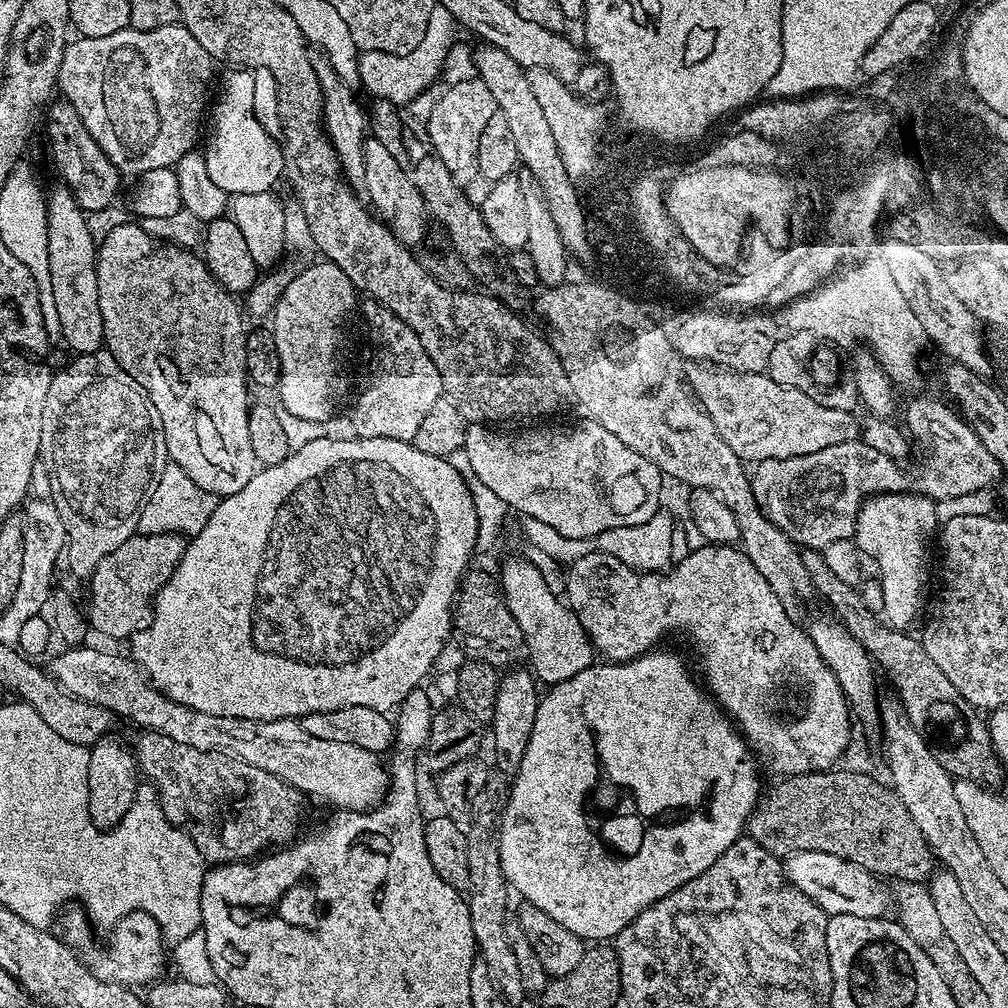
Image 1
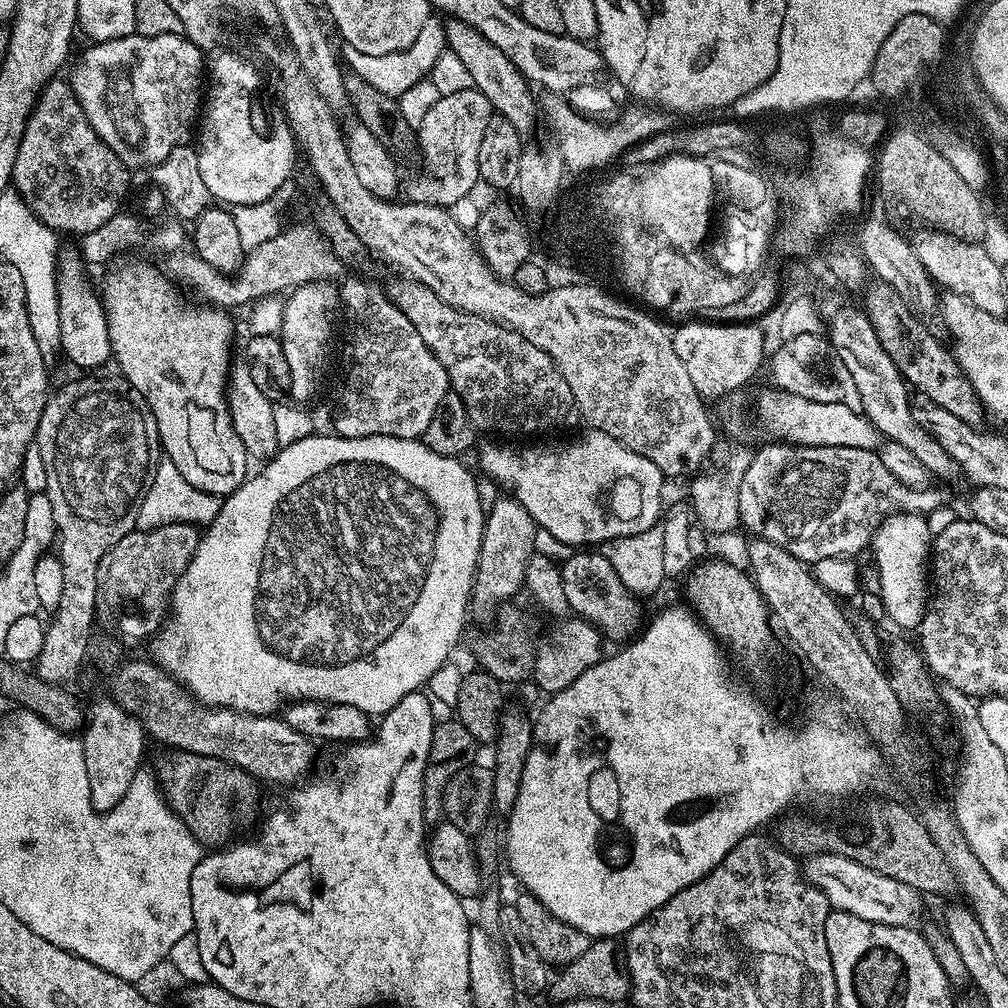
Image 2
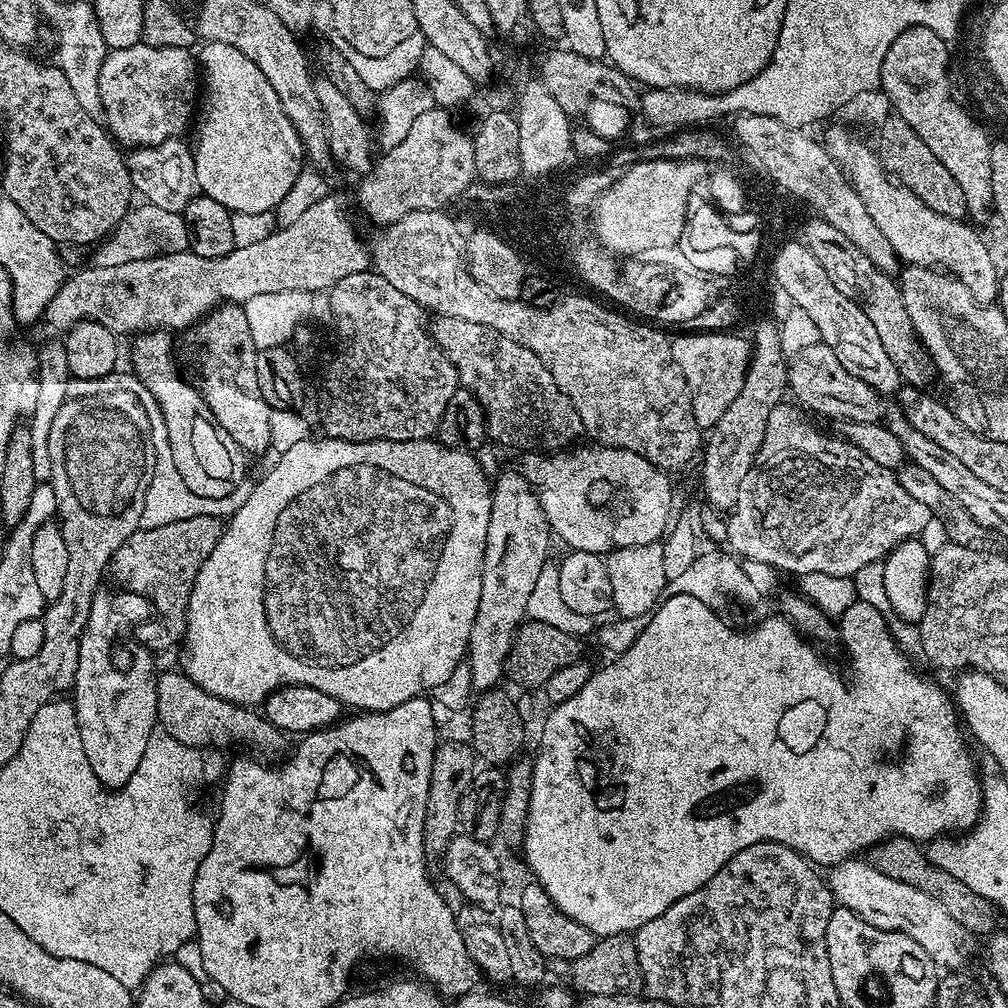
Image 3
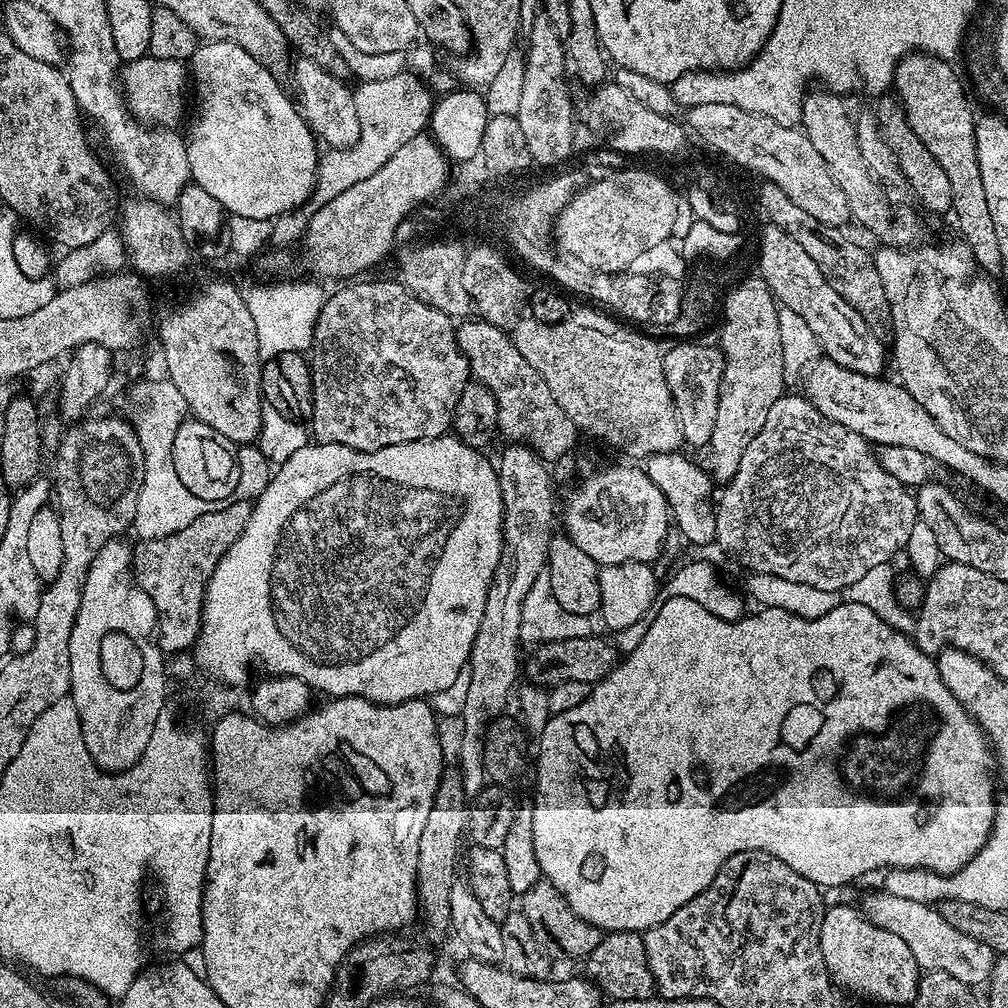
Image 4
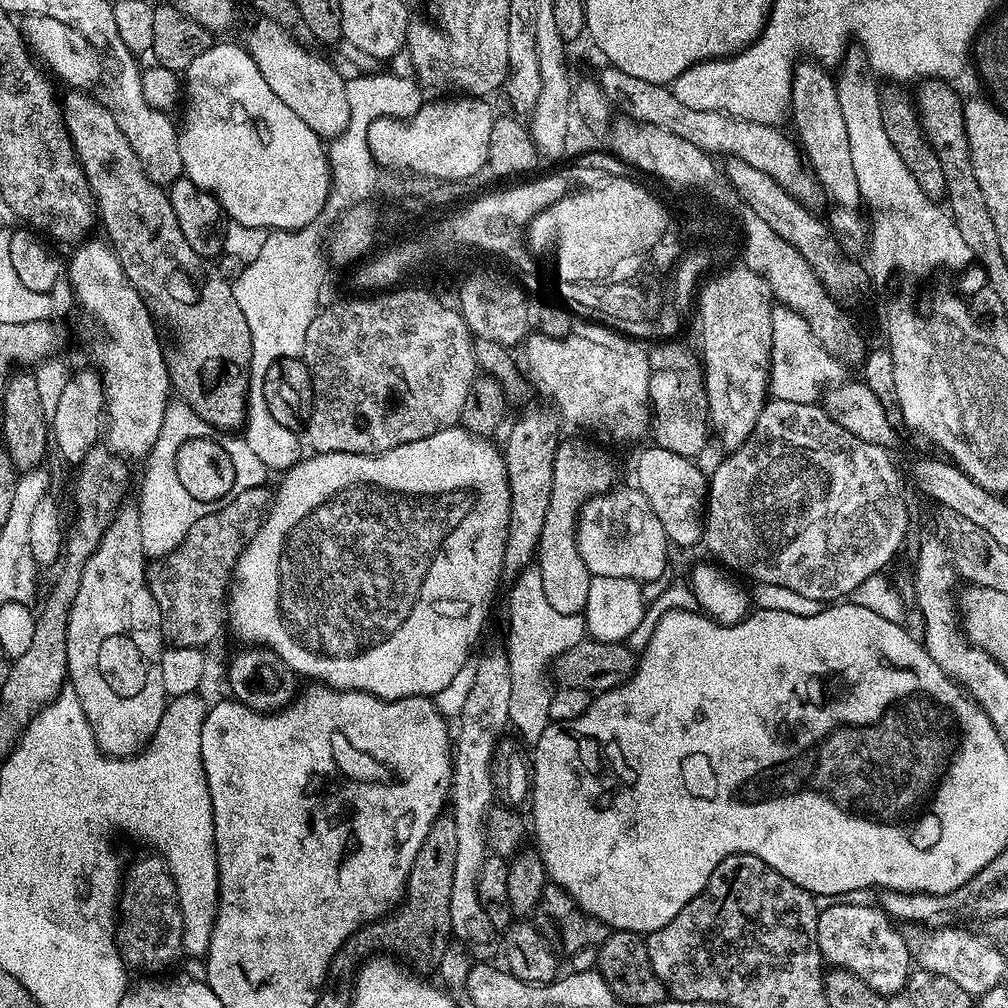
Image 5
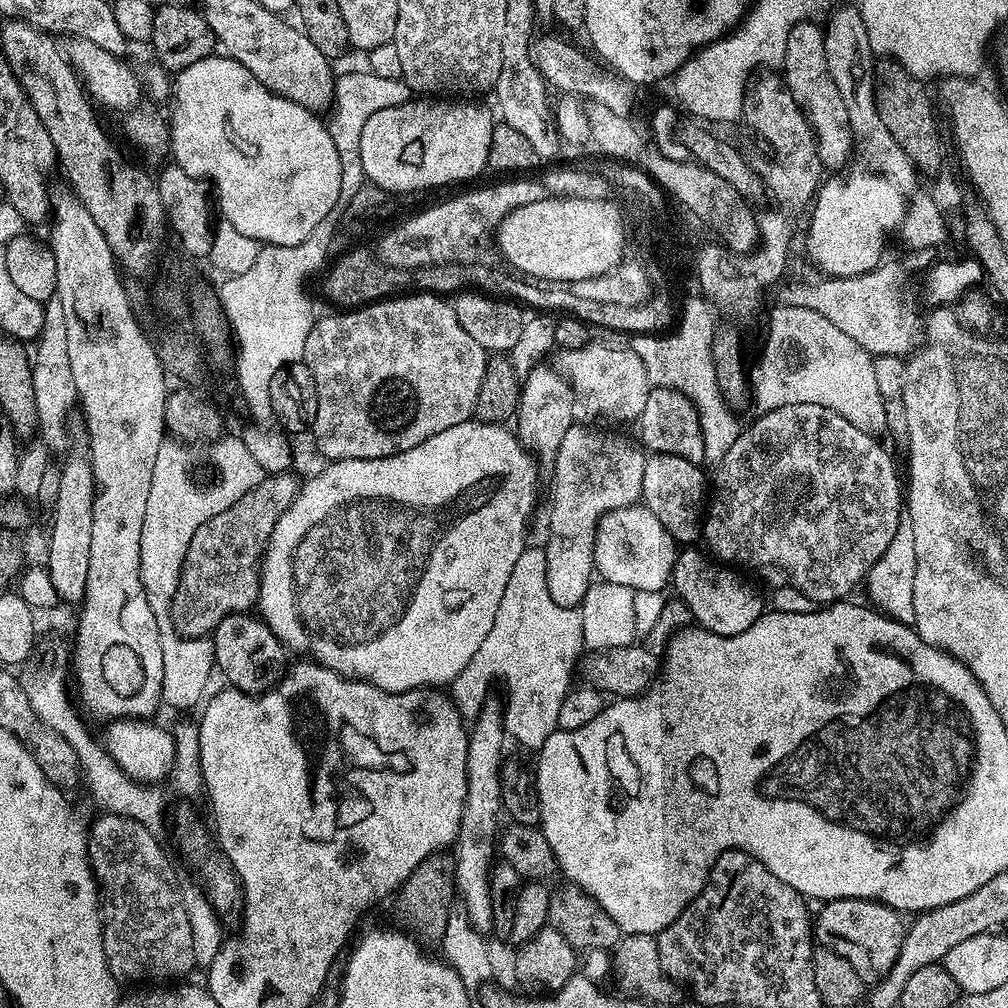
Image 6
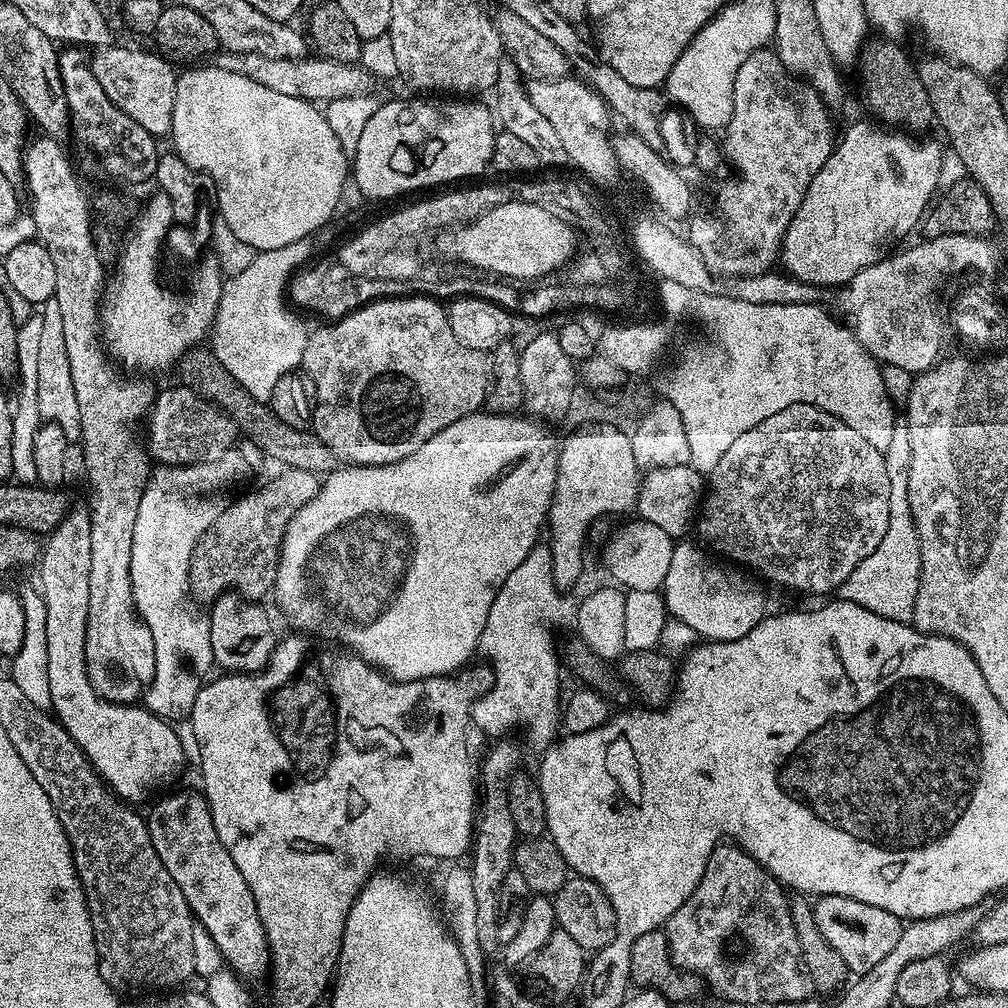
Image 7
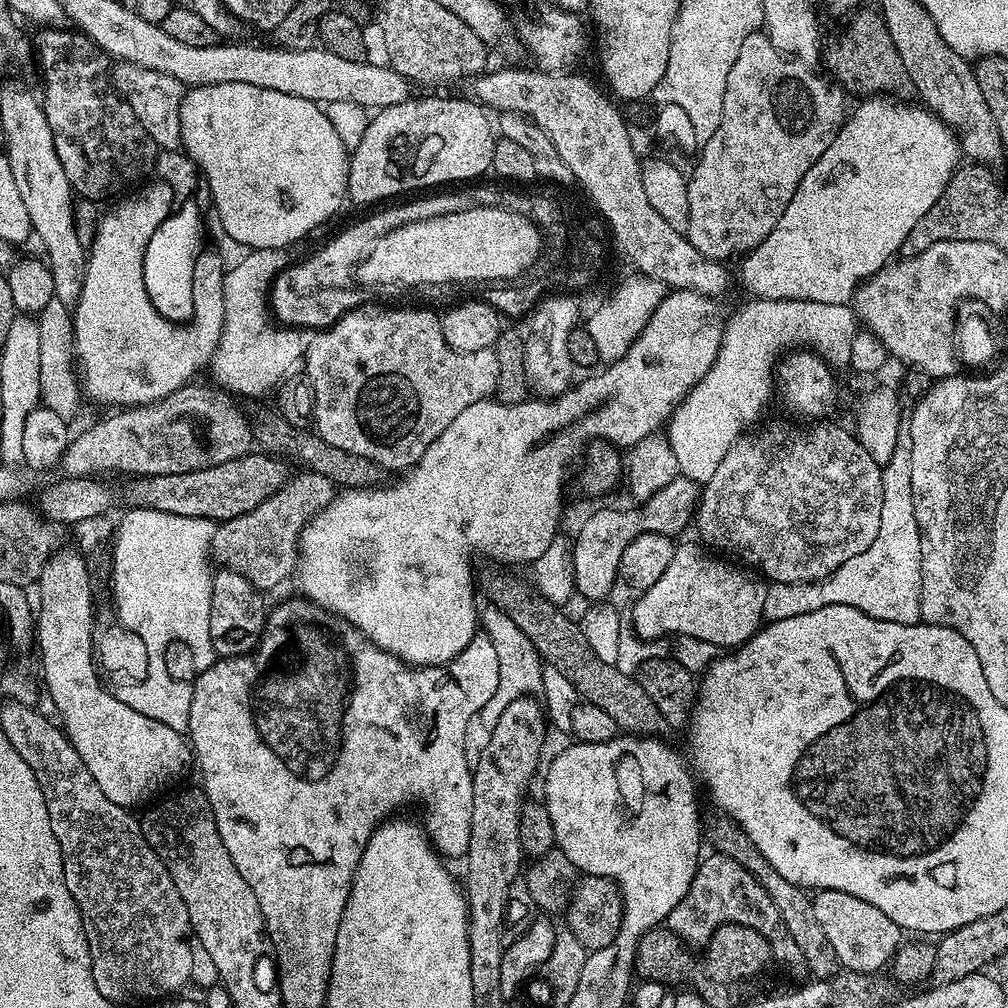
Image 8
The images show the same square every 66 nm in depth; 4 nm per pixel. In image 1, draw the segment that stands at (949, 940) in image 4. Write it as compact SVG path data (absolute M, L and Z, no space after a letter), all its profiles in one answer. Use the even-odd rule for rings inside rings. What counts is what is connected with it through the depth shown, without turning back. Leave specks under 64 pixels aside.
M814 850L795 852L783 861L784 872L788 880L806 898L818 902L818 906L829 916L838 914L854 914L858 918L883 917L888 908L888 892L881 881L854 862L846 862L846 858L834 858L834 854L822 854Z

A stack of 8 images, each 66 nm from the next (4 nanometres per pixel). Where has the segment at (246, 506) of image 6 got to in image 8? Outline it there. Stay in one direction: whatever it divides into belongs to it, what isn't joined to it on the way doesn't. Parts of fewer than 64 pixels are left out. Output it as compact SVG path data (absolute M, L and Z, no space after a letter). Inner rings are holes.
M300 470L284 483L266 502L254 506L238 518L217 523L212 539L213 561L220 568L242 574L253 586L261 590L276 588L296 569L302 530L322 511L334 495L330 478L309 470Z

